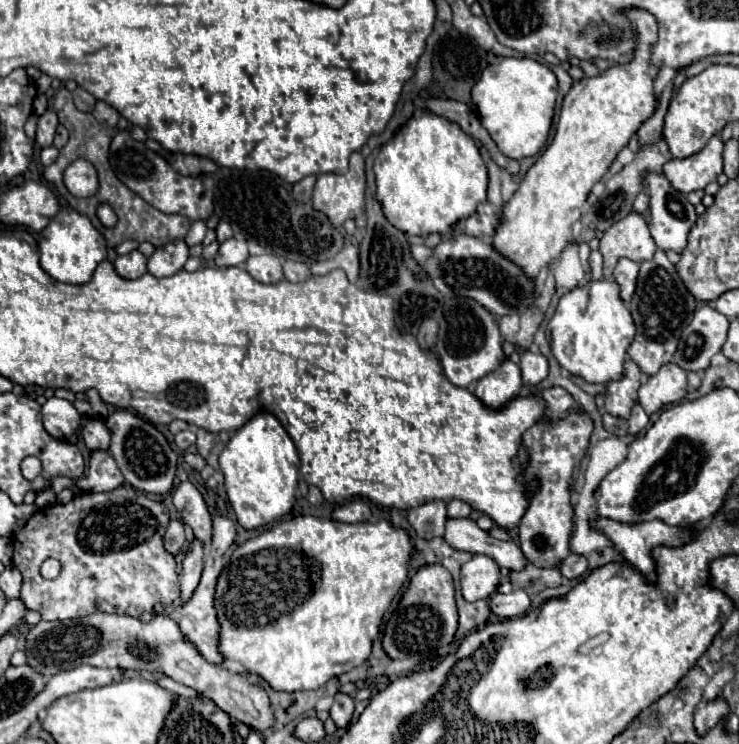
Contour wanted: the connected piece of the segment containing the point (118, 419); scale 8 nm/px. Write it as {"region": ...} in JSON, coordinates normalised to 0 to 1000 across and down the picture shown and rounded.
{"region":[[[156,551],[153,556],[145,559],[142,570],[150,583],[147,608],[153,610],[164,637],[169,640],[169,648],[191,661],[226,664],[234,656],[237,632],[240,632],[240,610],[231,605],[223,586],[202,565],[188,562],[185,556],[175,551]]]}

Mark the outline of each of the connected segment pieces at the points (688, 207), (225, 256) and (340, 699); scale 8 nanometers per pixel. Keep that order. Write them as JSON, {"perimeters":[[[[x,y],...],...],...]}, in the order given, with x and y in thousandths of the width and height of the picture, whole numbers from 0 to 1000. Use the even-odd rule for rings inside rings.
{"perimeters":[[[[881,228],[873,231],[870,234],[870,250],[873,250],[873,258],[878,261],[878,282],[873,285],[873,296],[876,296],[876,304],[881,309],[886,328],[894,336],[911,336],[911,339],[919,341],[930,331],[930,312],[935,309],[935,304],[943,296],[938,274],[932,272],[930,263],[916,258],[903,245],[903,239],[897,234],[889,234],[889,231],[881,231]]],[[[310,320],[296,331],[296,339],[291,344],[291,355],[294,358],[329,358],[334,347],[337,347],[334,325]]],[[[456,930],[453,944],[448,949],[448,968],[456,973],[456,978],[470,978],[475,962],[478,962],[478,938]]]]}

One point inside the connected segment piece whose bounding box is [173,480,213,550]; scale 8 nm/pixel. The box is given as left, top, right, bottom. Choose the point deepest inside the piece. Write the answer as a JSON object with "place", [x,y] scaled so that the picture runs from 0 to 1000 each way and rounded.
{"place":[253,671]}

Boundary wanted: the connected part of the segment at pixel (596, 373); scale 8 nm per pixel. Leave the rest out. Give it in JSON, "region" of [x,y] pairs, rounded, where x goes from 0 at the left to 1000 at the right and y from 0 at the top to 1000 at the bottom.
{"region":[[[808,376],[794,384],[783,384],[767,392],[740,435],[746,470],[754,487],[778,505],[792,508],[794,513],[821,516],[843,505],[843,487],[848,468],[857,460],[859,435],[840,403],[840,387],[835,379]]]}

